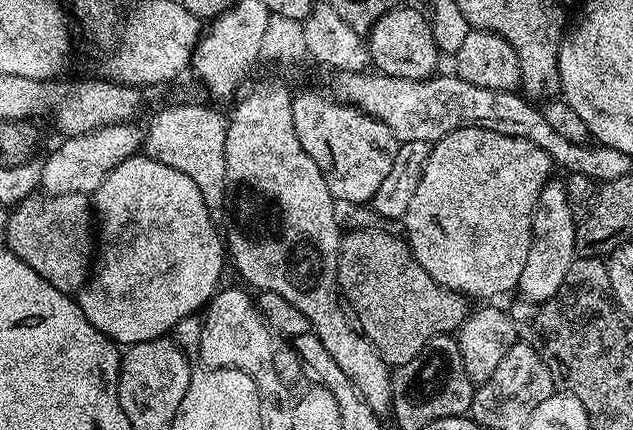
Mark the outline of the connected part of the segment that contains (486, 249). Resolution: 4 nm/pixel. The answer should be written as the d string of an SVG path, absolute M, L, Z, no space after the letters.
M463 127L459 131L451 131L451 135L443 135L443 139L432 142L429 158L423 167L423 175L419 179L419 187L415 187L415 195L411 195L411 203L407 203L407 211L403 218L403 224L405 224L403 237L419 267L423 267L423 271L427 271L427 275L431 275L435 283L460 293L466 299L474 299L473 297L497 299L493 297L499 296L500 293L514 292L519 283L519 275L523 275L523 263L527 263L527 251L531 251L535 203L539 199L539 191L543 191L543 187L554 176L553 172L555 172L553 158L547 155L547 151L543 151L543 147L535 147L535 143L522 137L499 135L483 127Z

